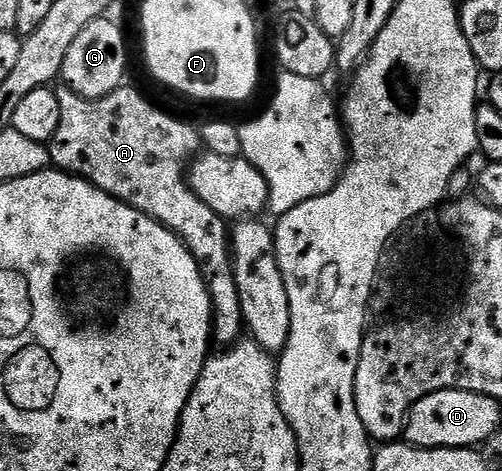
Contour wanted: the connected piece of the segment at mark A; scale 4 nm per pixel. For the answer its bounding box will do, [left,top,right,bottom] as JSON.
[47,86,243,346]

